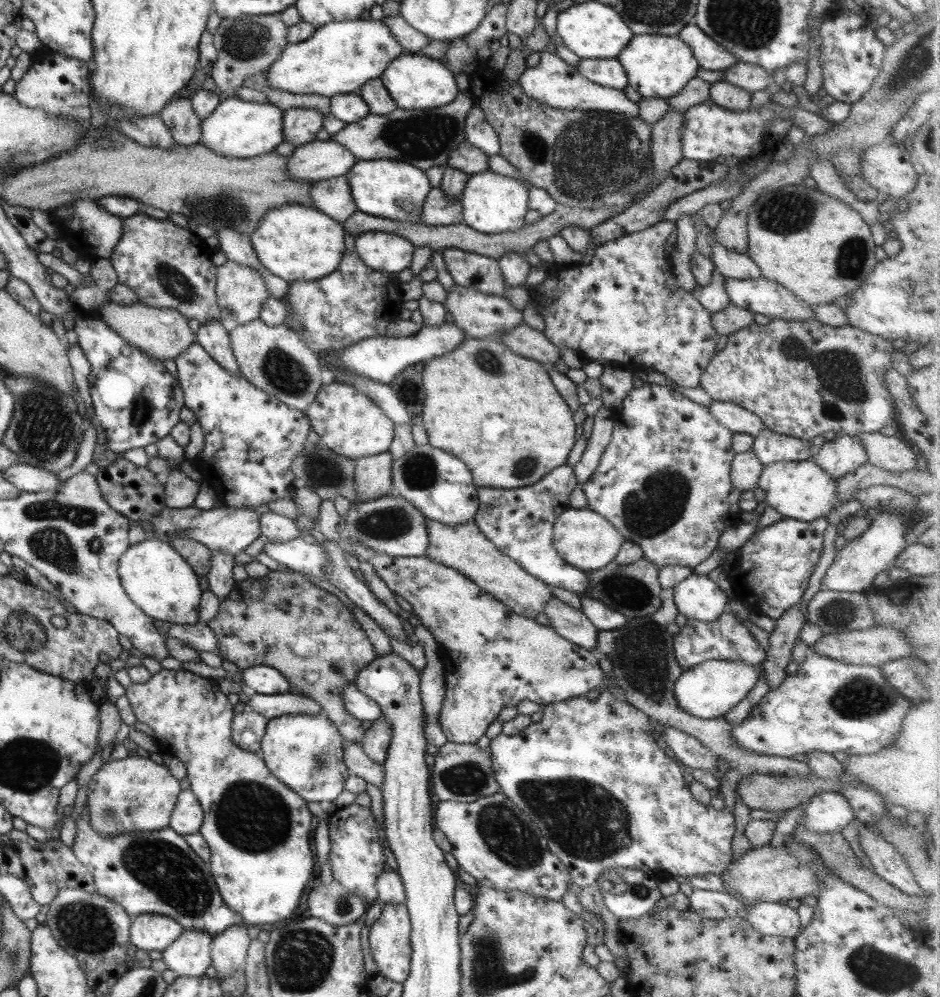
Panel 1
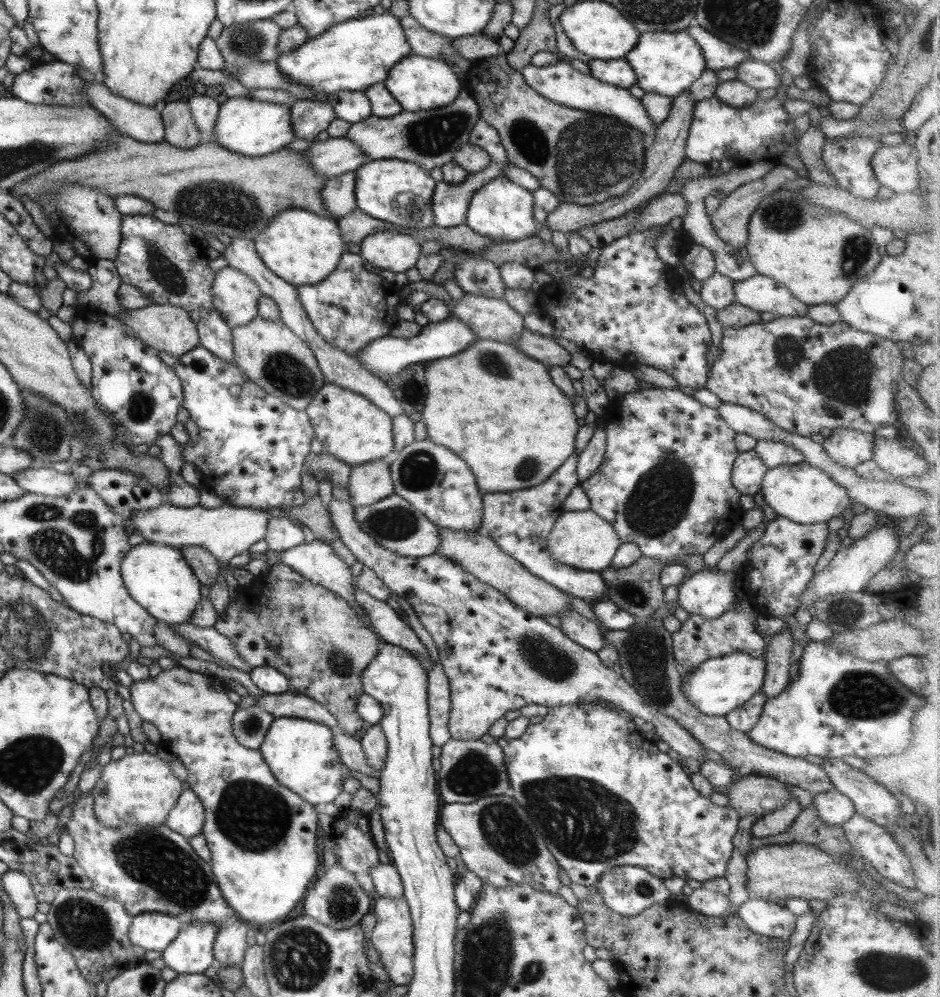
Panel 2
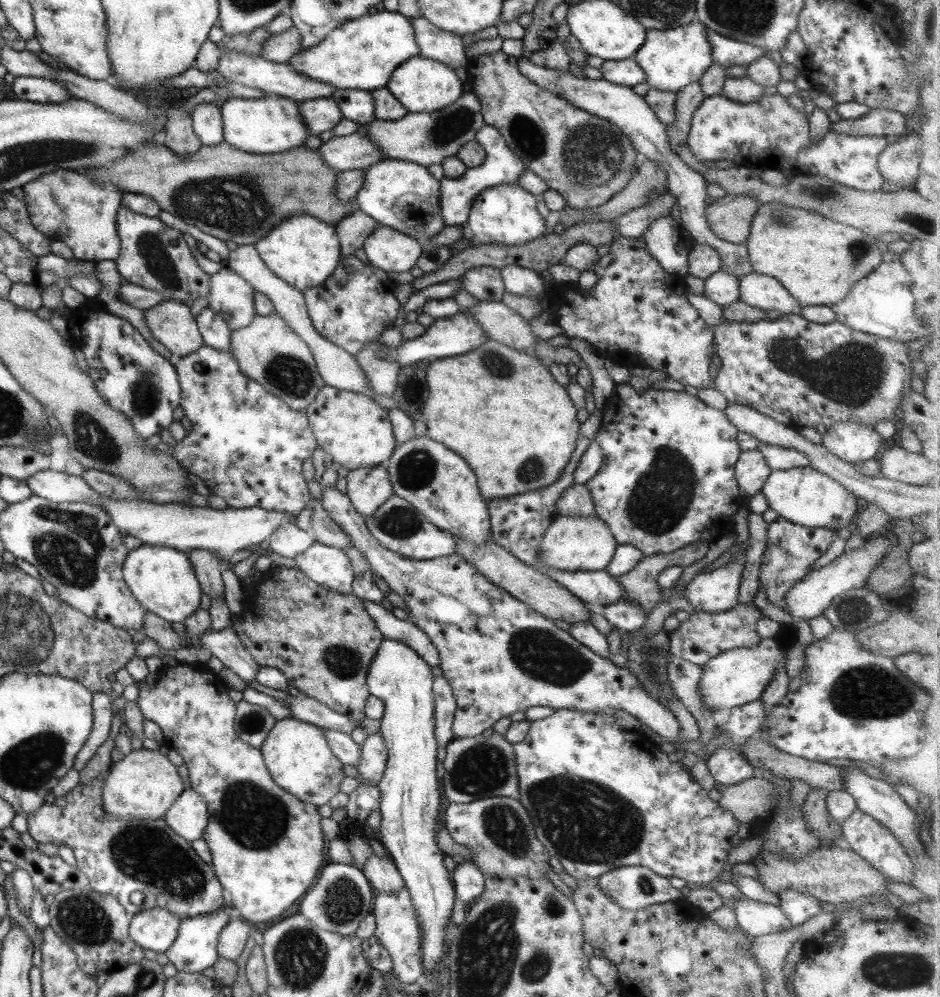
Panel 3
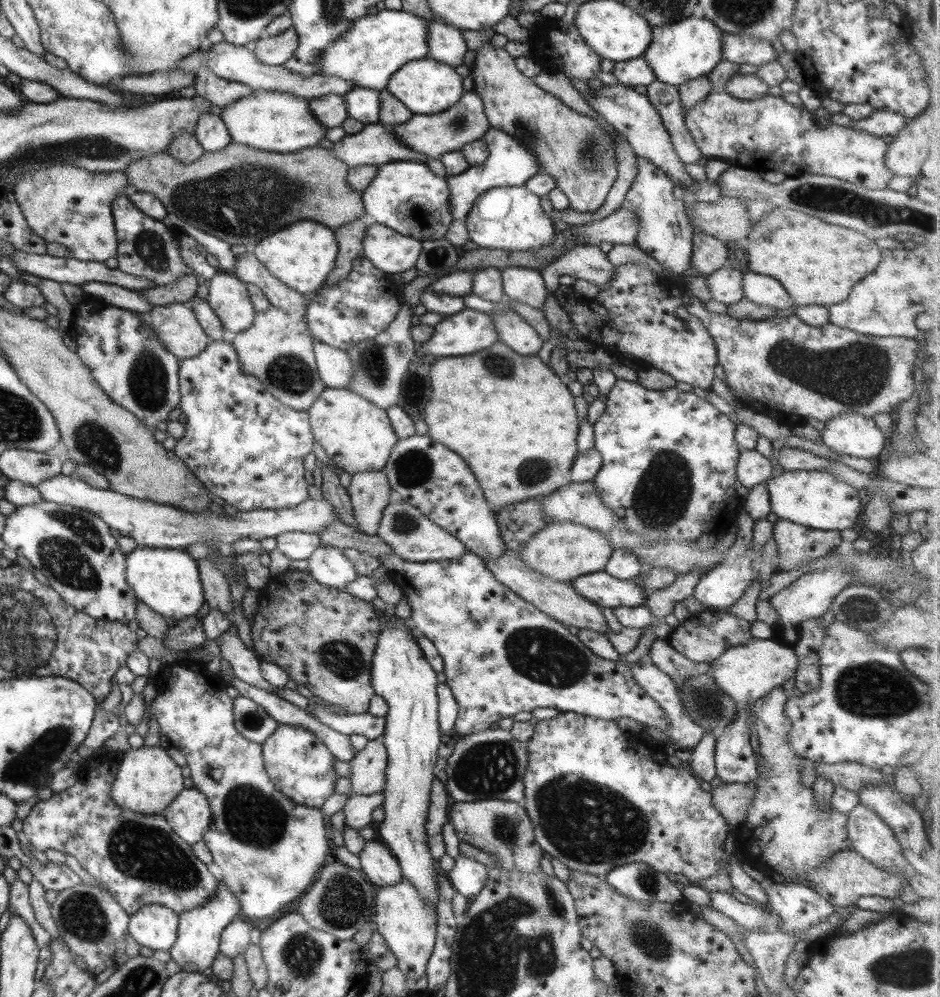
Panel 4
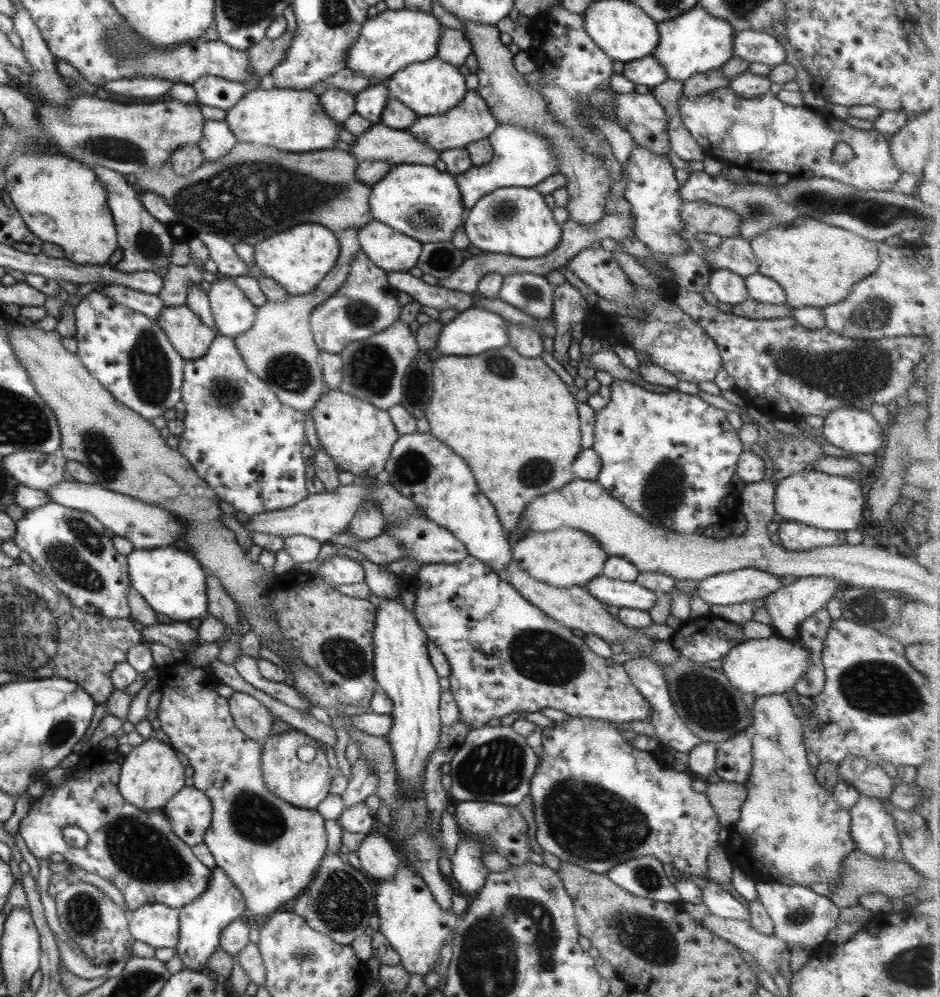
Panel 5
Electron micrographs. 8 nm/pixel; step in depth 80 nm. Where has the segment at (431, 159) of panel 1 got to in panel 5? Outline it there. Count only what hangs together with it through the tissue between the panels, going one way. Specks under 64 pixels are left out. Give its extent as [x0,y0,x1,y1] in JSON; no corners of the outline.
[404,90,497,152]

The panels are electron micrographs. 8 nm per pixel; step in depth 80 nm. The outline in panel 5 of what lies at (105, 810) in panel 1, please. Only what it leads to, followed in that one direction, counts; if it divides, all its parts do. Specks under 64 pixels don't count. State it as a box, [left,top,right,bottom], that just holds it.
[117,736,184,810]

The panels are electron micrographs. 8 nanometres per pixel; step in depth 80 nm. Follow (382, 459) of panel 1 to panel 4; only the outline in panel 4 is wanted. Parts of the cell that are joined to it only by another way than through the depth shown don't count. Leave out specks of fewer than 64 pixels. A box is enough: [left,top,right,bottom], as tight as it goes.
[346,471,390,536]

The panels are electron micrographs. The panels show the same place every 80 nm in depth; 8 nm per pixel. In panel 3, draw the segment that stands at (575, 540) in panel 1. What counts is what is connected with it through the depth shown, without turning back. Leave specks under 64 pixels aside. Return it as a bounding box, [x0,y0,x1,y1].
[538,517,617,571]

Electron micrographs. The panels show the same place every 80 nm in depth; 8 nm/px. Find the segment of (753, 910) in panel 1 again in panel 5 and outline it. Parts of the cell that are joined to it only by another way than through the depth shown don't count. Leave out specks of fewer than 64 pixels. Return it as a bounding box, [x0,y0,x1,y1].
[702,882,749,920]

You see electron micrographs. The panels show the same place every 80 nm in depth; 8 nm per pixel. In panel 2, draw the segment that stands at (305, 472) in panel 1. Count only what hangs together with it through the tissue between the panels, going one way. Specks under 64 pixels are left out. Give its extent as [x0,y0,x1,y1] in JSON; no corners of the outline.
[302,451,352,488]

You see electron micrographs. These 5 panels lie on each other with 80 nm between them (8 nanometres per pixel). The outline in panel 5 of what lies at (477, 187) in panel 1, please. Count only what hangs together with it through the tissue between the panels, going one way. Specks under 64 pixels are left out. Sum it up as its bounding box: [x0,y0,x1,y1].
[462,187,560,258]

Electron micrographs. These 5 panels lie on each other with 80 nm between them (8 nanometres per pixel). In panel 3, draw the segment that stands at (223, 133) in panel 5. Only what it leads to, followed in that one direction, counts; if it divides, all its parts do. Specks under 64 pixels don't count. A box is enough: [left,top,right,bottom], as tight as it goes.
[190,103,222,146]

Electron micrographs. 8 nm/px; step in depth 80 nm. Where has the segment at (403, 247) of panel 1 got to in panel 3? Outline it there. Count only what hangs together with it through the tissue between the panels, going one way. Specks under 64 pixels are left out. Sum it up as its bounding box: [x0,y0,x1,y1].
[362,225,421,275]

